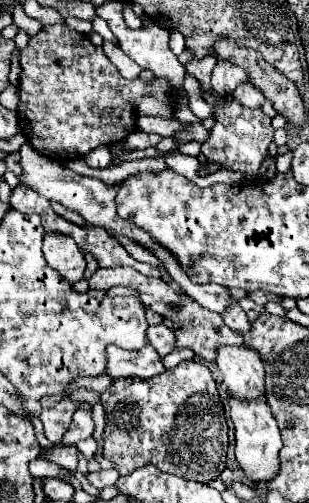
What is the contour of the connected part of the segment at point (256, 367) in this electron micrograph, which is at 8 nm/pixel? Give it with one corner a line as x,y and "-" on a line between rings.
222,346
218,348
216,364
232,396
260,398
264,394
264,364
252,348

